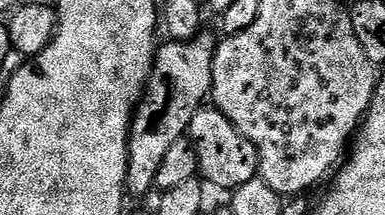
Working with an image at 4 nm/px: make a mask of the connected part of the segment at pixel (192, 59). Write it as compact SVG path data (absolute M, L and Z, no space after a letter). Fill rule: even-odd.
M202 33L197 38L182 43L165 41L158 46L153 72L145 85L145 94L133 113L133 124L129 126L129 176L125 179L125 185L132 198L134 195L141 199L149 190L152 192L156 188L163 157L167 157L167 152L171 150L171 145L175 145L175 141L186 138L191 117L195 117L195 113L210 98L213 89L213 52L217 50L217 45L216 38L212 39L208 33Z

